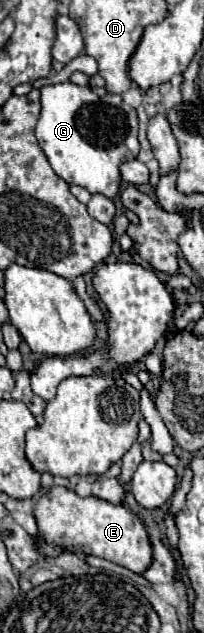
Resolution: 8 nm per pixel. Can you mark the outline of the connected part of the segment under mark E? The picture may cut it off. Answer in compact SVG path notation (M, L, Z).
M53 487L35 505L35 519L45 539L39 541L43 555L57 555L61 547L73 547L81 553L103 557L115 565L127 567L135 573L147 571L151 565L151 541L143 519L123 503L107 503L99 497L79 497L67 487Z

